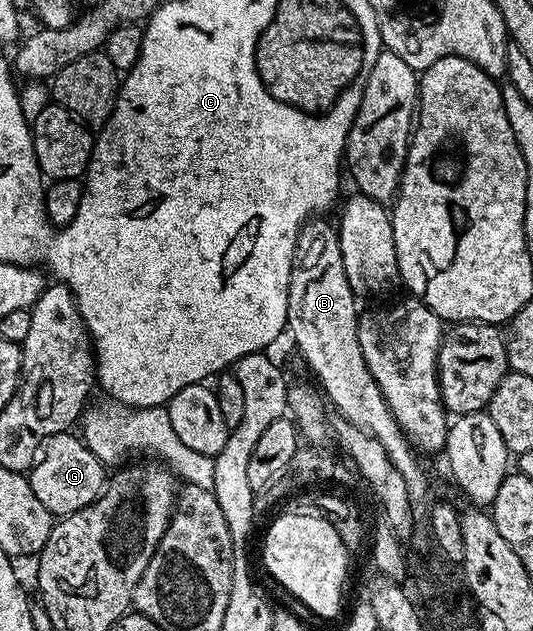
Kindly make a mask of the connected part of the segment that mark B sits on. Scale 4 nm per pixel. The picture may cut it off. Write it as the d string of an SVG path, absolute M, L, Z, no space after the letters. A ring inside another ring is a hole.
M315 216L307 221L295 245L287 297L286 329L289 334L291 330L295 337L295 346L303 353L308 368L315 373L314 381L321 387L326 401L331 406L335 405L346 421L379 441L389 460L393 460L397 472L401 472L412 499L419 500L427 494L427 478L415 459L417 454L412 443L397 424L377 380L373 380L365 364L359 343L360 311L355 310L357 295L346 279L339 232L323 218L326 217Z

